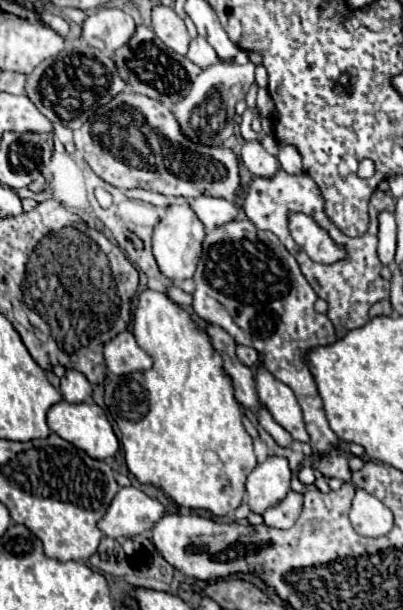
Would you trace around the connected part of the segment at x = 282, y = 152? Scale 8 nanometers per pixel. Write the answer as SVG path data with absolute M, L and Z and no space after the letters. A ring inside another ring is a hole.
M279 145L279 155L277 155L279 163L281 163L281 169L289 175L299 175L303 173L303 167L301 167L301 155L299 151L295 151L295 147L291 145Z

